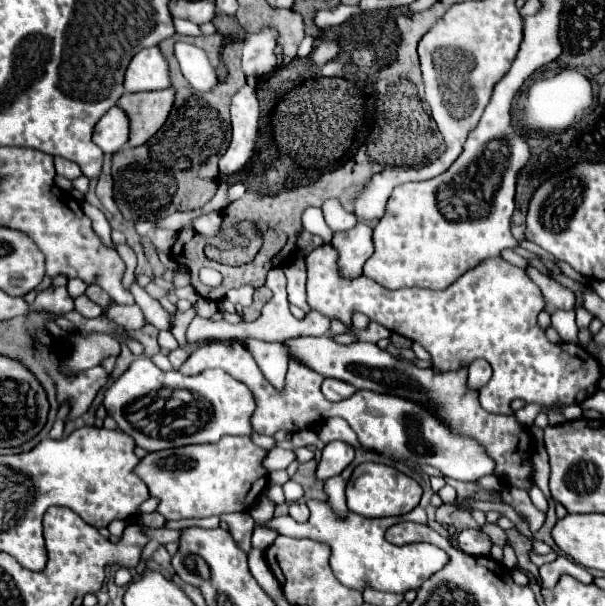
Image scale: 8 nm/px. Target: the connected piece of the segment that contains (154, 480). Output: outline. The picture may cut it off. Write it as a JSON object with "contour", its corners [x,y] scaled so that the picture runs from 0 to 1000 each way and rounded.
{"contour":[[[364,723],[357,733],[321,733],[301,739],[278,739],[241,749],[231,766],[221,772],[221,782],[245,802],[248,818],[261,822],[258,845],[274,858],[307,858],[307,855],[340,855],[367,851],[380,845],[407,845],[423,822],[436,812],[443,779],[433,772],[433,756],[440,743],[417,733],[413,723]]]}

